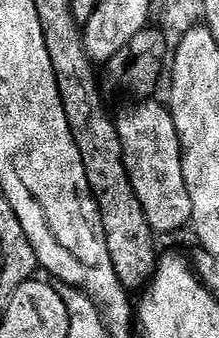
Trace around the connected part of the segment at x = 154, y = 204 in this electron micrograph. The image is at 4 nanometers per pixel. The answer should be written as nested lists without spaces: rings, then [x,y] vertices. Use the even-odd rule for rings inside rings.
[[[155,100],[148,104],[135,104],[117,116],[117,123],[125,166],[129,170],[133,190],[137,190],[137,198],[141,198],[149,226],[157,234],[186,229],[191,223],[193,202],[190,201],[189,186],[185,186],[183,147],[170,107]]]

